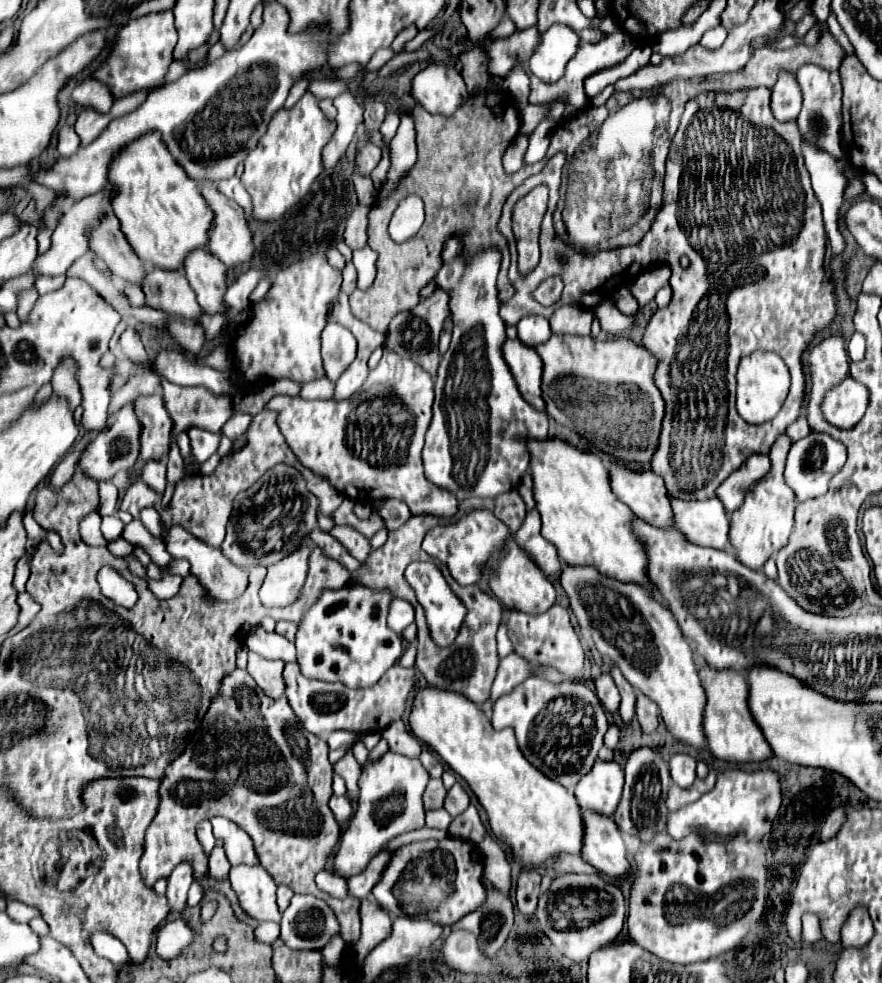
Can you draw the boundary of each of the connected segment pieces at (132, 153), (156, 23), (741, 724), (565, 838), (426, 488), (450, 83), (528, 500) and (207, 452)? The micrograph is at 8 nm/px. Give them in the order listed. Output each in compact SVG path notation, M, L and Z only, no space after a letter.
M148 133L132 145L124 147L110 165L108 181L118 187L118 195L112 201L114 215L120 219L122 231L128 243L134 247L136 255L142 257L142 261L146 261L148 265L166 271L178 271L184 267L184 259L190 251L208 247L208 231L212 227L214 213L200 193L198 181L190 179L188 173L174 161L158 133Z
M160 11L160 13L150 13L132 19L116 33L116 45L100 63L100 67L92 71L92 77L104 83L114 99L132 95L138 89L160 87L164 85L164 77L172 63L172 51L176 41L178 41L178 33L174 27L172 11Z
M700 667L700 679L706 689L706 713L704 713L704 731L708 749L714 753L716 759L726 763L762 763L770 759L774 753L766 737L760 733L762 729L754 721L750 707L748 707L748 681L744 673L734 671L716 671Z
M432 687L416 693L410 727L478 795L488 813L492 833L512 849L512 859L518 865L540 869L560 853L580 855L584 825L576 797L524 759L516 745L514 729L492 729L478 705L458 693Z
M384 349L384 357L374 371L370 371L366 383L358 393L346 401L306 401L302 397L276 395L266 403L266 409L278 413L278 427L286 437L286 443L294 451L296 459L314 475L326 477L334 489L354 503L372 505L380 499L400 499L414 515L438 515L454 517L458 511L458 499L454 493L442 491L430 483L422 473L422 447L424 435L432 421L434 381L414 361L404 361L400 355Z
M428 65L412 81L414 99L430 113L454 115L468 99L466 83L458 69Z
M526 473L526 475L522 477L522 481L520 481L520 485L518 485L518 493L522 495L522 499L524 499L524 503L526 503L526 509L528 509L528 511L534 509L536 501L534 501L534 495L532 495L532 477L530 477L530 473Z
M190 427L188 437L192 443L192 453L198 459L198 465L202 465L218 449L220 433L210 433L210 431L200 429L200 427Z

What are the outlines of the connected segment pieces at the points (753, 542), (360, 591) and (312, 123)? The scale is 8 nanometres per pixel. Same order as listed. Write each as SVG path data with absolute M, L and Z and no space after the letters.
M788 445L772 446L769 453L770 473L746 493L744 503L730 517L730 545L736 549L738 561L756 571L762 569L762 565L770 559L770 555L776 549L780 549L788 543L788 537L794 527L796 497L794 497L794 491L784 481L784 468L788 452Z
M344 585L340 589L322 589L318 601L302 615L296 633L296 649L298 649L298 663L306 677L318 677L320 681L336 683L342 681L344 685L358 689L370 687L378 683L378 679L402 657L402 637L394 633L386 625L388 607L392 601L390 589L366 589L364 585Z
M304 95L292 109L280 109L274 113L268 131L258 141L256 149L248 153L242 183L252 197L254 219L262 223L282 219L282 215L310 191L316 177L324 171L322 149L332 139L336 123L326 119L318 101L316 95Z

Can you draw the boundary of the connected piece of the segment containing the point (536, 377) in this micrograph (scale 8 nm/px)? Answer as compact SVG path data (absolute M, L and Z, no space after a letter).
M506 341L502 347L504 359L512 369L512 375L518 383L522 397L534 405L538 411L546 411L546 403L542 399L542 359L538 357L536 349L522 345L522 341Z

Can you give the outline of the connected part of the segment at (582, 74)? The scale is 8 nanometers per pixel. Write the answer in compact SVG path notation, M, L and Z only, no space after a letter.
M618 31L614 35L608 35L604 39L600 39L596 45L588 45L588 43L580 43L580 49L578 53L572 57L572 61L568 63L566 67L566 73L564 77L554 83L554 85L546 85L546 83L540 83L535 76L530 77L530 94L529 103L544 103L544 101L550 101L550 99L556 99L560 95L566 95L568 97L568 103L574 105L578 111L582 111L591 105L591 101L586 97L584 91L584 80L588 75L596 73L596 71L602 71L602 69L608 69L608 67L614 67L614 65L620 65L634 49L638 47L638 39L634 35L628 35L626 31Z

